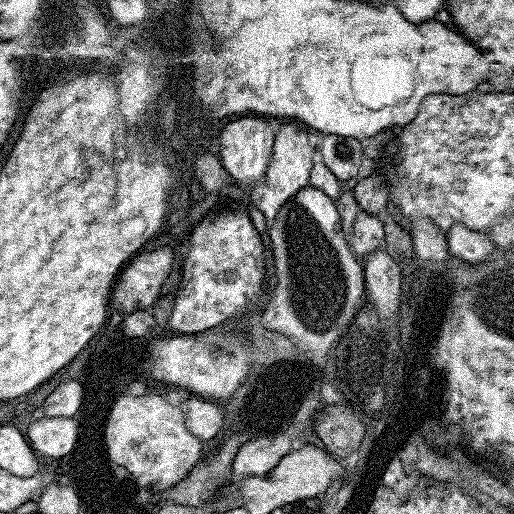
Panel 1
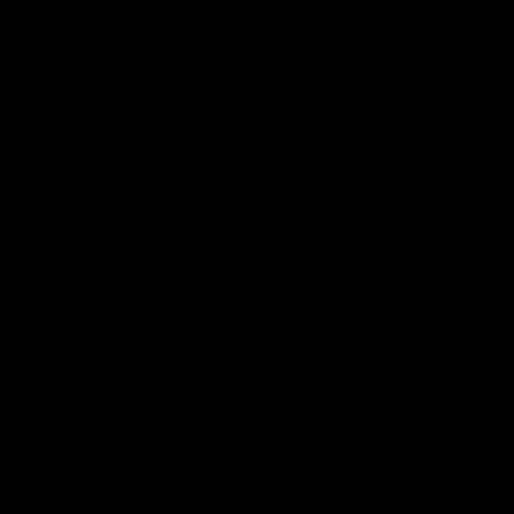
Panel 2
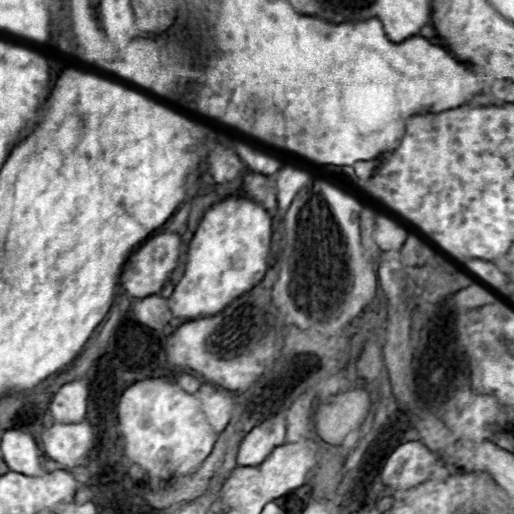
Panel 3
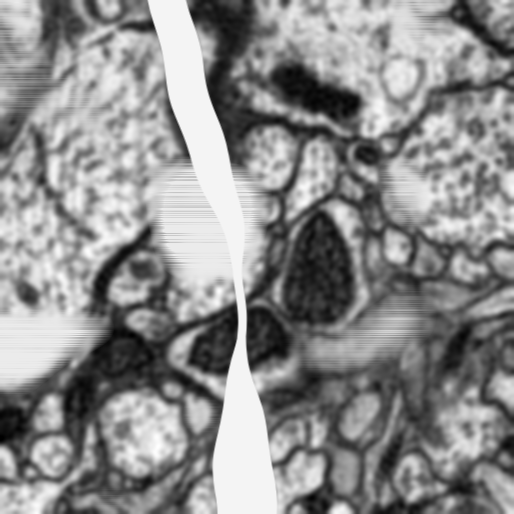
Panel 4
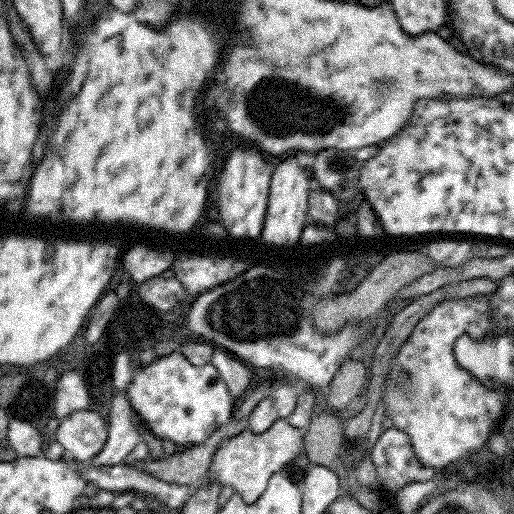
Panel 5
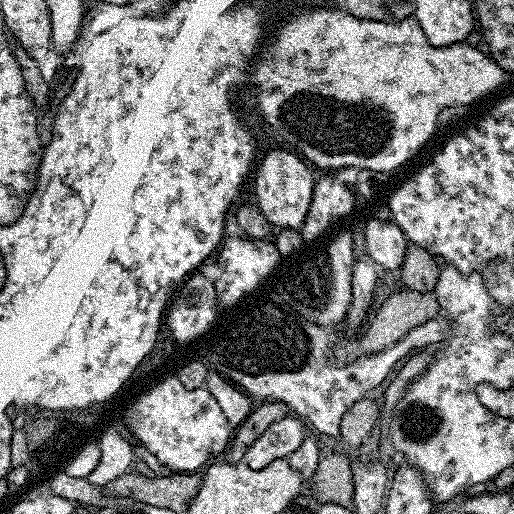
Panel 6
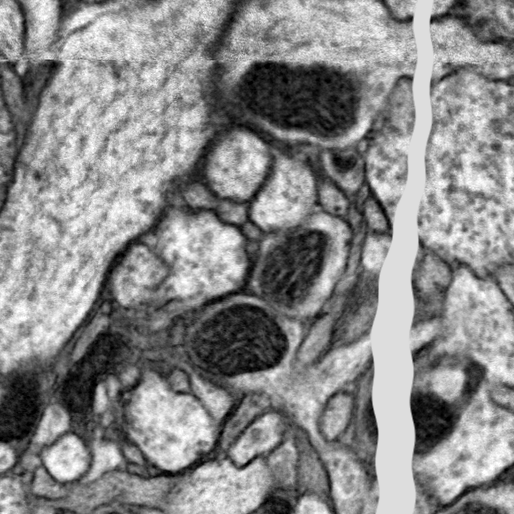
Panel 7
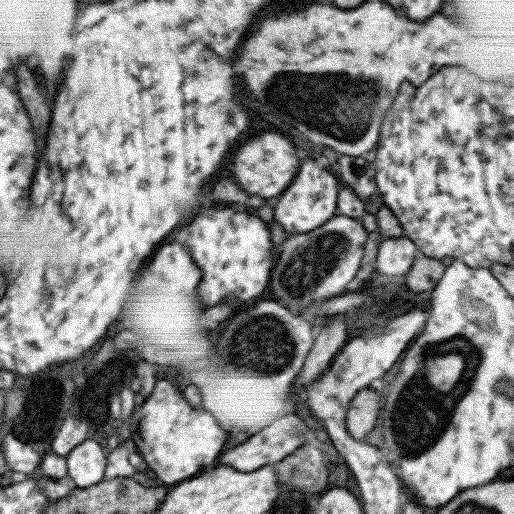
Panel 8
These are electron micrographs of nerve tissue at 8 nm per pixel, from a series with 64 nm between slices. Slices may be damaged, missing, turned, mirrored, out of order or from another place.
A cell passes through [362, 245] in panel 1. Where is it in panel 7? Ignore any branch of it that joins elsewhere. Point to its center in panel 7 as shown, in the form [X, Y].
[378, 251]

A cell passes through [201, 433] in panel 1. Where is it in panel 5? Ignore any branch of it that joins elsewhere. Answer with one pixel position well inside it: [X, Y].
[237, 378]

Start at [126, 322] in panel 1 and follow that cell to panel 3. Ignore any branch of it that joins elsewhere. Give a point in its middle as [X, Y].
[153, 312]

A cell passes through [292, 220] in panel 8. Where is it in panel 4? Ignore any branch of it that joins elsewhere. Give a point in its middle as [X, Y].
[318, 172]

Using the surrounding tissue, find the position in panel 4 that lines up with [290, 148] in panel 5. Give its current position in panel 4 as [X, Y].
[321, 130]

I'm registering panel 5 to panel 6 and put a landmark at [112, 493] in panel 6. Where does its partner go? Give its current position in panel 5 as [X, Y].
[124, 472]

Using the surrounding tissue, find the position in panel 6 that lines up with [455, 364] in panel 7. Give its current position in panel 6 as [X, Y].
[446, 369]

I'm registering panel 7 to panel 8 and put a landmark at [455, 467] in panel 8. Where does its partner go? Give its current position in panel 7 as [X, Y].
[462, 466]

